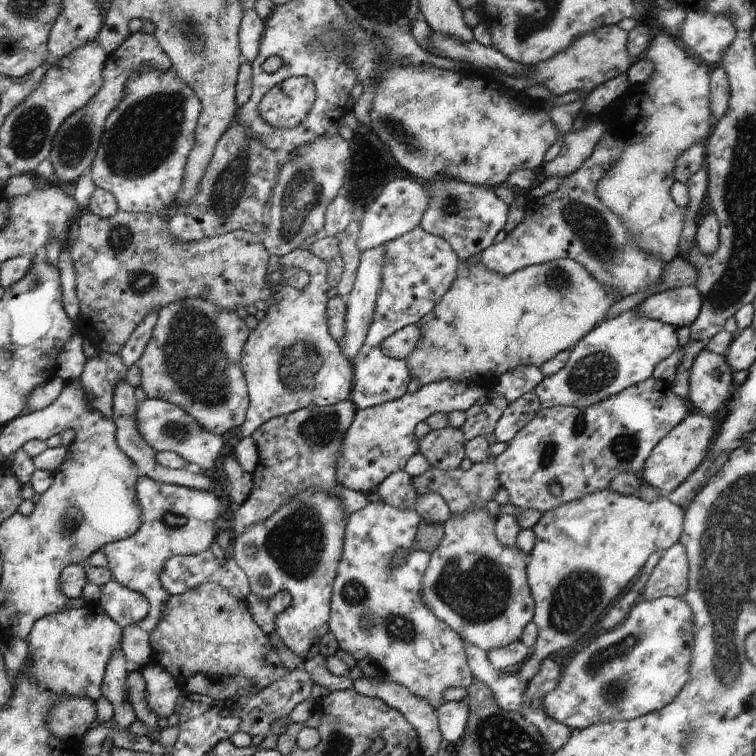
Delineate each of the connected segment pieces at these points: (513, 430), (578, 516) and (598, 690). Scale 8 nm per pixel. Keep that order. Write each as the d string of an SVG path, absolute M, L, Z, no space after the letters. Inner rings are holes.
M526 393L517 401L511 402L494 427L494 438L498 442L509 443L541 409L536 393Z
M610 488L597 490L596 492L587 494L582 498L562 503L560 506L553 508L551 511L545 512L538 522L531 528L535 532L535 545L532 552L528 555L527 560L527 583L532 593L532 598L535 602L535 611L533 614L532 622L538 627L537 641L534 645L534 653L532 655L532 662L528 667L528 672L524 677L520 676L520 680L524 680L528 684L530 680L530 674L534 669L534 665L539 665L547 656L552 655L553 652L558 650L564 650L568 646L572 646L574 642L578 642L584 634L599 623L600 619L608 611L608 609L631 587L632 583L637 580L640 568L646 564L646 560L650 558L652 552L658 550L666 550L670 548L674 543L679 542L683 531L683 522L685 519L685 509L682 509L680 505L674 504L671 500L668 500L665 495L660 497L656 502L648 502L642 500L639 496L623 495Z
M663 596L651 601L640 598L632 606L629 614L627 614L618 625L613 629L610 629L608 632L604 632L604 634L598 636L598 638L588 644L588 646L584 647L581 652L578 652L572 658L572 661L566 666L566 670L564 670L557 687L544 697L543 705L545 711L549 717L555 718L562 724L569 726L572 730L585 729L592 725L609 723L612 721L631 721L638 717L650 714L651 712L656 712L657 710L664 708L666 705L669 705L682 690L682 687L688 682L693 646L693 610L682 597Z

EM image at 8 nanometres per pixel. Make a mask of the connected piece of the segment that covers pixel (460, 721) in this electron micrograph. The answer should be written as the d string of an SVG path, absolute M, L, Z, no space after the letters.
M444 701L435 711L444 740L456 742L467 729L471 704L464 701Z

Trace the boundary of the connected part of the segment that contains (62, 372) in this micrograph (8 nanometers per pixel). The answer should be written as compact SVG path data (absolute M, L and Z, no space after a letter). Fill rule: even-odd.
M74 331L70 340L63 346L57 356L56 376L63 378L65 381L79 378L84 363L87 361L82 351L82 344L84 343L85 338Z

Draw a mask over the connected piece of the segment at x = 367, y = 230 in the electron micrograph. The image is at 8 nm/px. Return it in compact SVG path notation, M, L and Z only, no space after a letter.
M395 179L382 188L380 195L371 202L364 213L361 231L358 237L358 248L362 251L382 246L389 240L398 238L414 230L421 223L423 214L429 207L428 191L409 179Z

